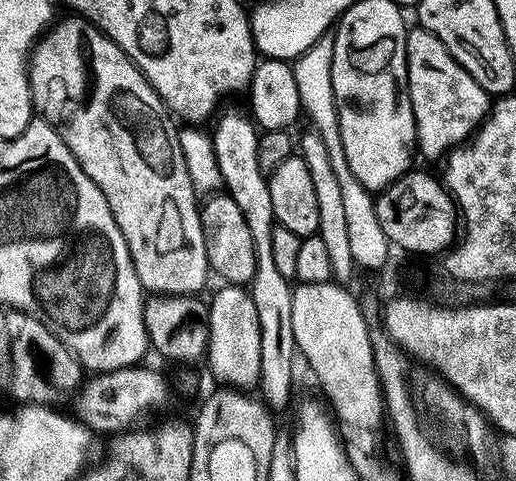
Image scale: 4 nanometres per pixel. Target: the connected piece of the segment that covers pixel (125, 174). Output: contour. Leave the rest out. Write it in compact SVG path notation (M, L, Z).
M72 17L74 18L68 22L59 21L34 48L34 53L30 59L30 90L34 94L34 109L57 130L59 136L64 140L64 144L68 144L72 156L76 156L76 160L84 168L86 175L100 188L100 192L104 192L104 196L112 208L112 216L116 216L116 224L120 228L120 232L124 232L124 240L128 240L128 248L132 252L132 260L143 291L154 296L168 298L201 295L201 290L209 284L210 278L212 279L212 271L206 251L206 233L202 227L200 201L198 202L200 194L194 188L192 176L189 174L189 164L186 163L184 152L181 150L179 127L174 127L175 119L166 103L152 89L150 81L135 66L134 61L126 55L126 52L110 38L107 38L97 26L87 21L85 17Z

